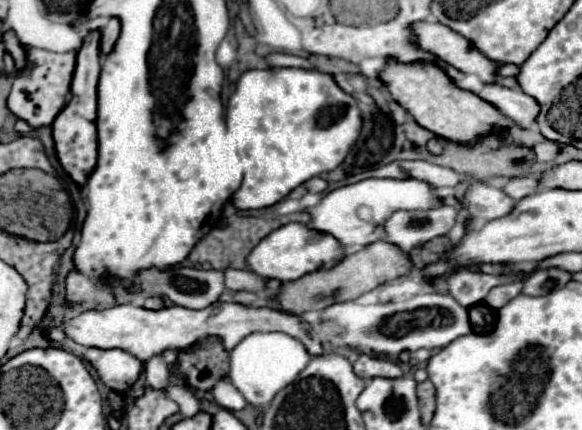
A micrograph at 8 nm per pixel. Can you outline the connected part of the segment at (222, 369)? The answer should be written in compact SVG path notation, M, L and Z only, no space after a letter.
M208 338L192 350L180 352L174 372L182 374L194 392L212 390L218 380L228 376L228 352L218 338Z

